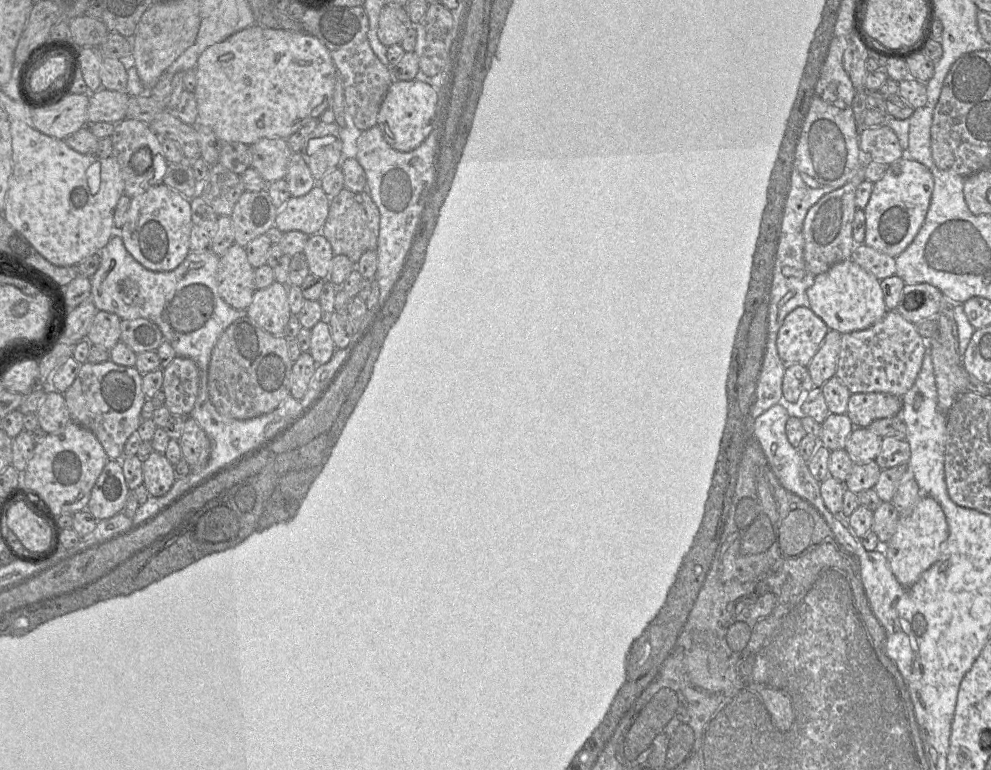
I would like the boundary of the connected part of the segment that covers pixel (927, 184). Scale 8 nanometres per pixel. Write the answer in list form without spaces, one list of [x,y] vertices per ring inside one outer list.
[[[906,154],[890,164],[882,178],[874,183],[870,199],[864,208],[864,243],[896,258],[920,230],[930,205],[933,188],[934,178],[931,171]]]

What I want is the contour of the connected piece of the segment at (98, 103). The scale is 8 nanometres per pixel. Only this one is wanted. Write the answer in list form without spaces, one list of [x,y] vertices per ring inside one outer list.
[[[99,89],[91,92],[87,111],[88,124],[119,123],[126,118],[130,96],[127,92]]]

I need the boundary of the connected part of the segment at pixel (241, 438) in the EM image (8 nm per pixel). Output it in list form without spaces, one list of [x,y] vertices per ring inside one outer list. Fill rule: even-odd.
[[[201,370],[199,394],[191,412],[194,414],[197,424],[205,431],[210,440],[211,452],[209,460],[199,472],[191,472],[186,477],[176,480],[171,489],[165,495],[160,497],[149,496],[147,501],[137,509],[134,517],[132,518],[133,525],[135,526],[144,523],[145,520],[154,515],[161,509],[161,507],[170,502],[177,495],[184,492],[189,487],[192,487],[200,480],[207,479],[241,453],[264,442],[272,434],[277,432],[294,417],[296,417],[300,412],[301,407],[302,404],[300,400],[288,395],[275,409],[269,413],[246,420],[237,420],[225,417],[219,414],[209,401],[207,392],[207,370]]]

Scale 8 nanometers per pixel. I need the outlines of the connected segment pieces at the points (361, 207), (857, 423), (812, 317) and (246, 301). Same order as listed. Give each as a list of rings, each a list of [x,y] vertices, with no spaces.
[[[343,188],[330,198],[329,213],[321,234],[331,244],[334,256],[345,255],[357,263],[366,251],[376,250],[379,223],[379,210],[366,190],[353,192]]]
[[[871,392],[851,394],[847,415],[855,427],[867,428],[880,419],[896,416],[902,409],[898,396]]]
[[[810,307],[794,309],[785,318],[777,337],[777,350],[784,363],[808,366],[822,345],[829,327]]]
[[[234,244],[220,256],[217,281],[221,298],[235,309],[246,310],[252,302],[256,291],[254,285],[254,269],[248,262],[244,247]]]

